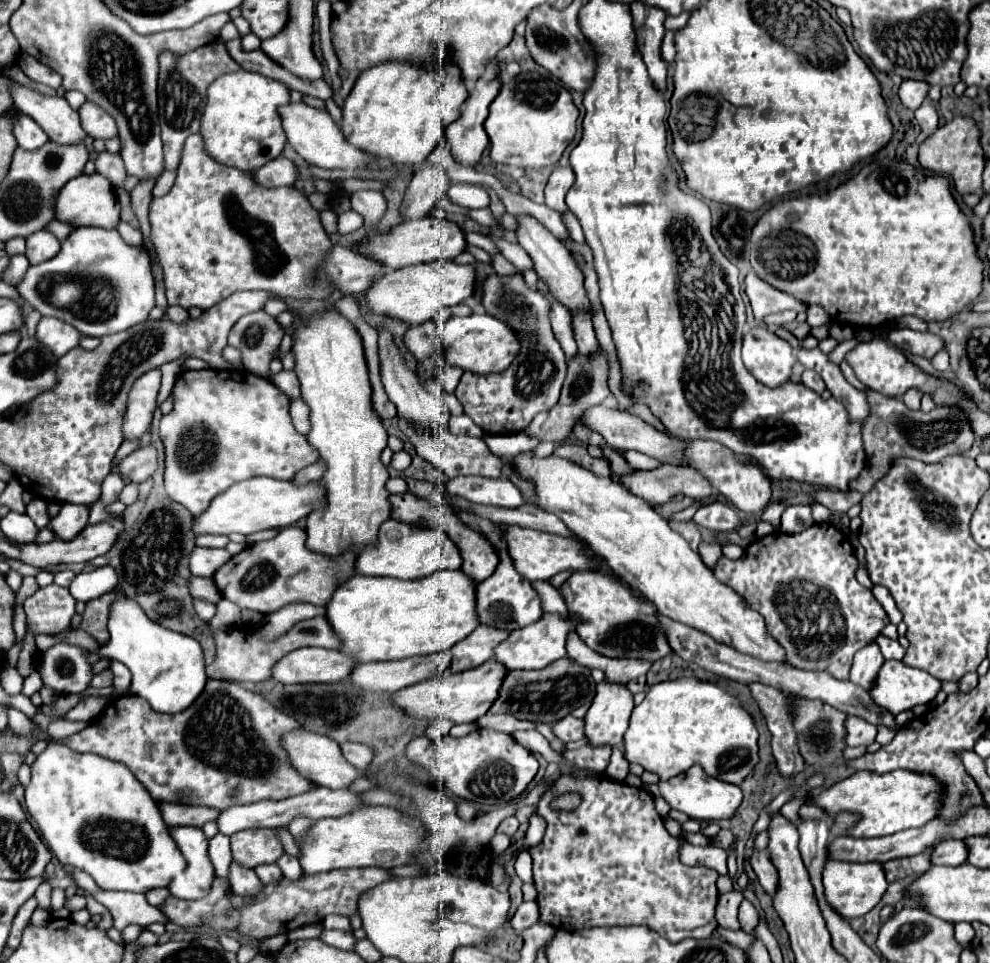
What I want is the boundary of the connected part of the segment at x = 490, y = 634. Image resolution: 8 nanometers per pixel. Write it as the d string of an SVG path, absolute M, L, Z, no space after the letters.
M478 626L466 640L456 642L460 650L460 662L450 662L448 672L470 670L484 664L494 656L494 648L508 636L506 630L494 630L488 626Z

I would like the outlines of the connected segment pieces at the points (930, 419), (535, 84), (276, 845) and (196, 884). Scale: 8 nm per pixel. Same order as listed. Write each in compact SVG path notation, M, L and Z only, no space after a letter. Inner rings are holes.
M864 390L864 394L870 406L870 414L866 416L866 422L862 422L862 436L868 462L866 472L862 474L862 478L850 484L850 490L870 492L874 484L886 474L886 470L890 470L888 466L894 464L898 458L916 458L932 464L940 462L946 456L968 452L974 442L974 432L970 430L970 424L960 410L936 406L928 414L924 414L920 410L908 410L900 398L888 398L872 390Z
M522 72L508 80L490 104L490 116L484 122L490 138L490 156L494 162L524 170L554 166L576 136L576 120L578 108L572 102L572 94L558 80Z
M266 828L240 830L230 840L234 862L246 868L256 868L260 864L274 864L284 854L284 846L276 830Z
M192 826L170 828L170 834L176 840L178 848L182 850L188 868L180 878L176 878L168 886L168 890L172 892L172 896L180 900L204 898L210 892L210 886L216 876L208 856L208 838L200 828L192 828Z

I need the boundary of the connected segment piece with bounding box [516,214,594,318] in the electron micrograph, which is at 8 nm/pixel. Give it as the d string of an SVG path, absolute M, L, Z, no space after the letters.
M520 214L520 216L516 216L516 220L518 220L518 230L516 230L518 244L530 254L530 258L534 262L534 270L536 270L538 278L548 286L552 298L556 302L560 302L572 316L586 314L592 318L594 310L592 310L588 292L584 288L584 276L582 276L578 264L574 262L570 250L548 228L544 228L536 218L532 218L528 214Z

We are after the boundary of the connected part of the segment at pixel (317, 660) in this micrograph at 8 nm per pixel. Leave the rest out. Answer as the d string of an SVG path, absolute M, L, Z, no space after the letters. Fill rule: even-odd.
M298 648L274 664L272 678L282 684L302 682L340 682L348 678L354 660L338 650Z

